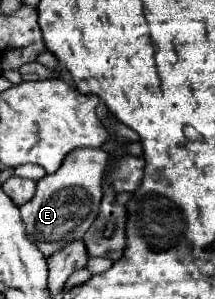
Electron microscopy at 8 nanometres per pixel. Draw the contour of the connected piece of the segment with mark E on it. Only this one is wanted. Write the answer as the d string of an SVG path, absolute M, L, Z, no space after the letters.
M75 149L69 155L57 173L47 175L37 181L37 191L31 201L21 205L21 217L27 227L29 239L43 251L51 255L57 249L69 245L73 239L81 239L97 217L101 203L101 181L107 167L109 153L103 149Z

